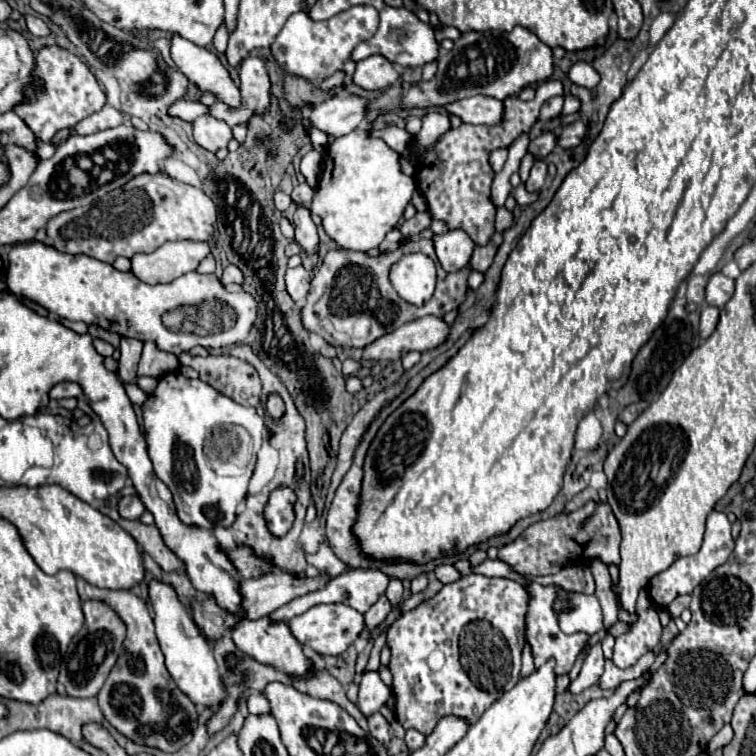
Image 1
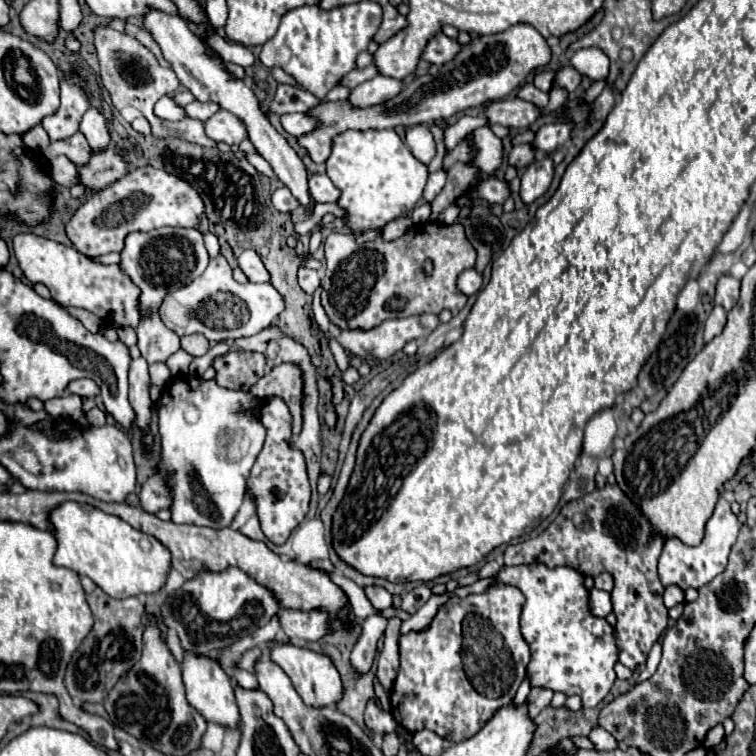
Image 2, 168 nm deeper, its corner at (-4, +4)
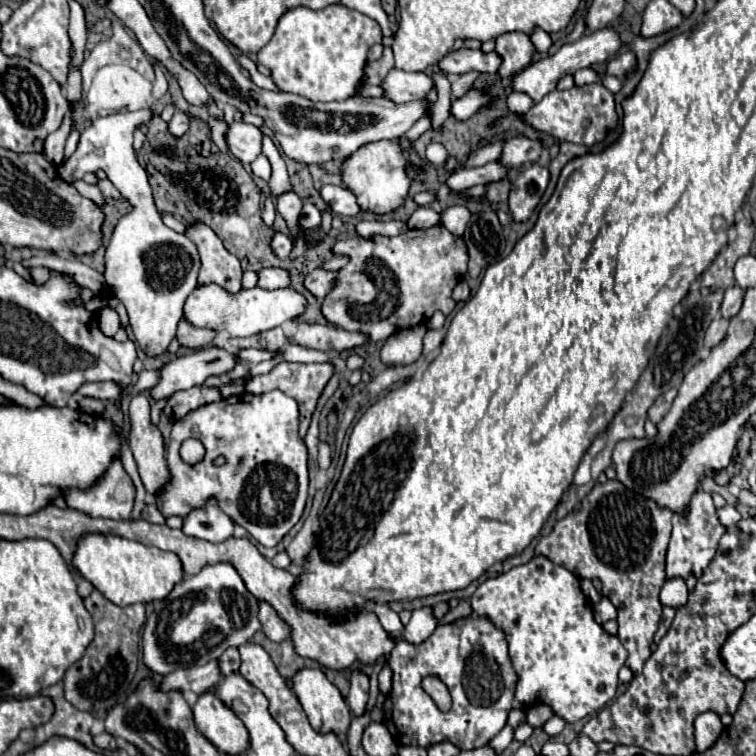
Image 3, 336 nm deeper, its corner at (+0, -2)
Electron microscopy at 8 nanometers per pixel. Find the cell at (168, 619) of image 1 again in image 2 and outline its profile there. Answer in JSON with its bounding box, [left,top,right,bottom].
[181,652,239,728]

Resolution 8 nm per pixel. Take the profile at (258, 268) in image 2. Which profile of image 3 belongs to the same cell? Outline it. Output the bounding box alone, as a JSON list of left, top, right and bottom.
[257,268,289,290]

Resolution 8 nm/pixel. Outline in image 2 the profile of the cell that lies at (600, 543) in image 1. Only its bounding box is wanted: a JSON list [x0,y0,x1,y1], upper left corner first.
[505,484,667,670]

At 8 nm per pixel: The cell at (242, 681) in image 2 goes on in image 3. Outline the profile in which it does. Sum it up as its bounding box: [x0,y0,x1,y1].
[219,648,241,676]

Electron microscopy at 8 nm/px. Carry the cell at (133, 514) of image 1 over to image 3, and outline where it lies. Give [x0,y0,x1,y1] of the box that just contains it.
[155,392,307,546]

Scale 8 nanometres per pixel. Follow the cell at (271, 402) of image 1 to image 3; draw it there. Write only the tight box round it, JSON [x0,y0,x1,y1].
[245,362,333,438]

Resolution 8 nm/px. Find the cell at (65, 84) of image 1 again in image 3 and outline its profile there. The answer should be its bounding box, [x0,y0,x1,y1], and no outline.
[43,114,71,164]

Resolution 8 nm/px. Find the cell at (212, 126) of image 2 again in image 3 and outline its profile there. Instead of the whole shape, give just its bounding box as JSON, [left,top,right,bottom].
[225,122,263,164]

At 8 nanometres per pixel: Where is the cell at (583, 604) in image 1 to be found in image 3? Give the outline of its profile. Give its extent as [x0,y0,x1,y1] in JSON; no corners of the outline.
[593,596,617,624]

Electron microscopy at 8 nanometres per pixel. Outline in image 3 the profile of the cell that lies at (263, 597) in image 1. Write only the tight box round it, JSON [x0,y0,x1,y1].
[143,564,261,674]

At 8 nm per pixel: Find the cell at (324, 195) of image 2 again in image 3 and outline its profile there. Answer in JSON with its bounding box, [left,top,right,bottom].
[319,184,359,216]

